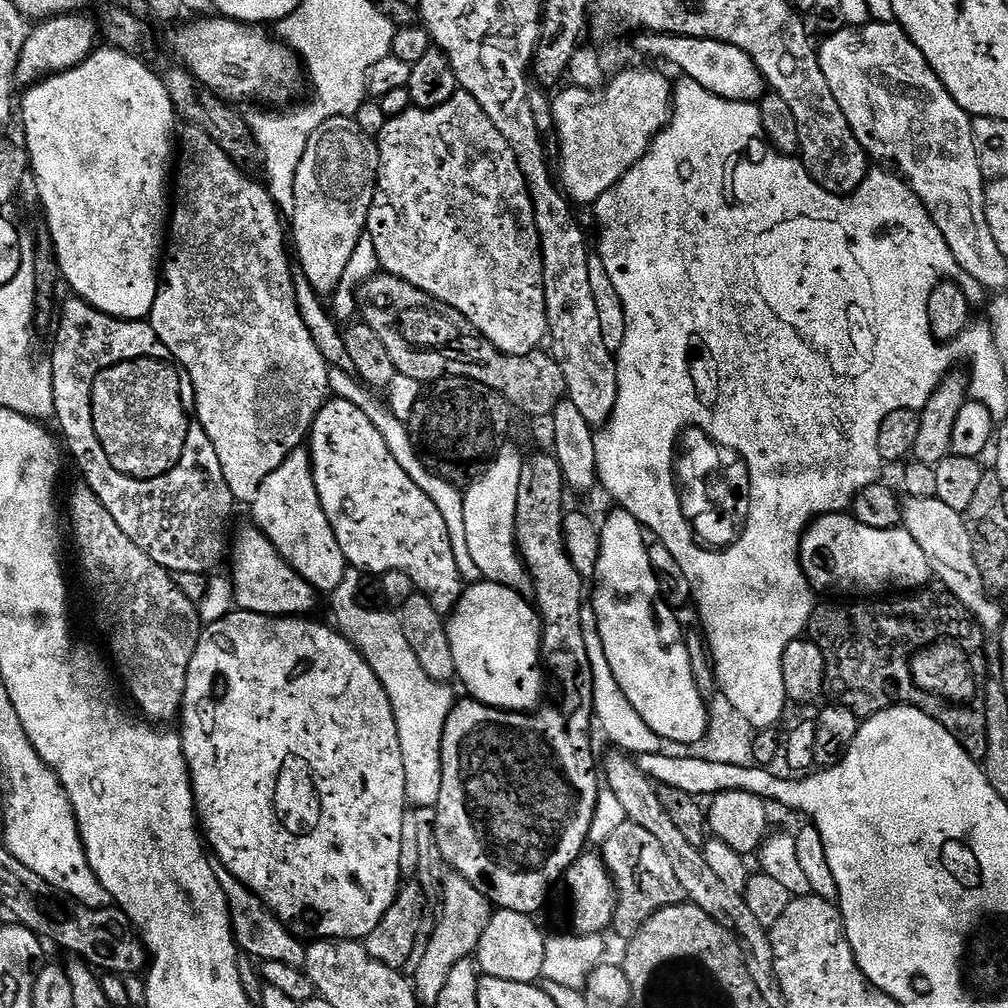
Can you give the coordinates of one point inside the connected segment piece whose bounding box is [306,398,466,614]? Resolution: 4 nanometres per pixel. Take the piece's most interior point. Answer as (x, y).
(383, 521)

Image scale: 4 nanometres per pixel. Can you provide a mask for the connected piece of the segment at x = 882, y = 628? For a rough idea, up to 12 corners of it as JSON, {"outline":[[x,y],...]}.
{"outline":[[943,586],[817,603],[806,636],[827,695],[861,718],[897,704],[986,758],[986,714],[923,692],[912,657],[986,640]]}

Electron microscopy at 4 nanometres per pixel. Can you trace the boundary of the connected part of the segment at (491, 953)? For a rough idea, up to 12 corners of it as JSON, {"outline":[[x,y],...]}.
{"outline":[[523,912],[489,915],[474,953],[483,975],[543,977],[546,936]]}

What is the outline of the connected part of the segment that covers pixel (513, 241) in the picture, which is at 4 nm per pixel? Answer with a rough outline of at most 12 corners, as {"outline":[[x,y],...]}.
{"outline":[[469,92],[379,134],[381,269],[511,356],[548,336],[534,206]]}

